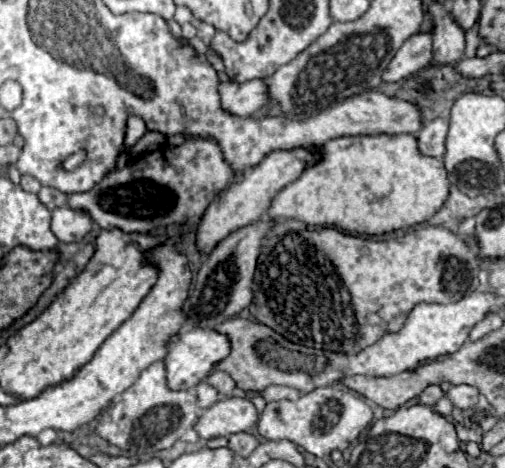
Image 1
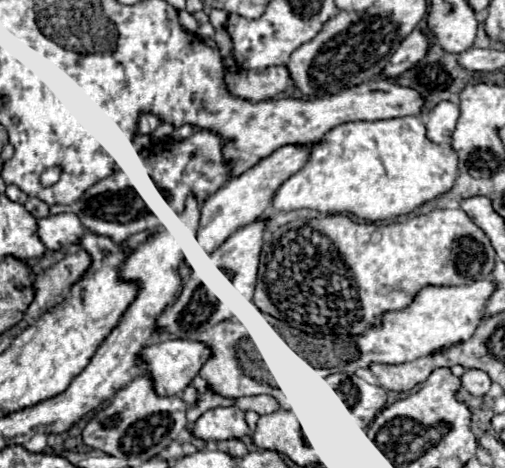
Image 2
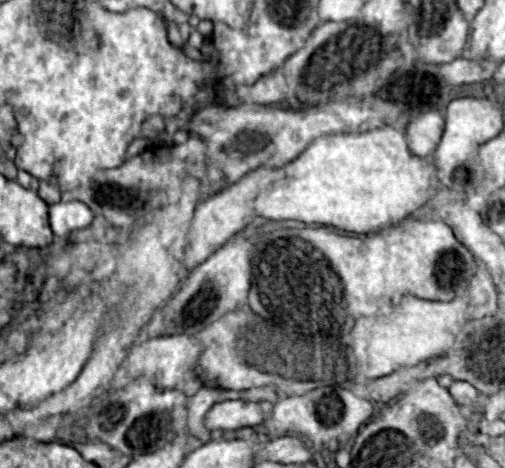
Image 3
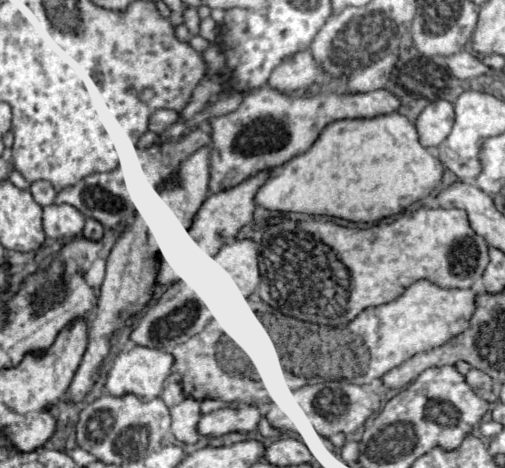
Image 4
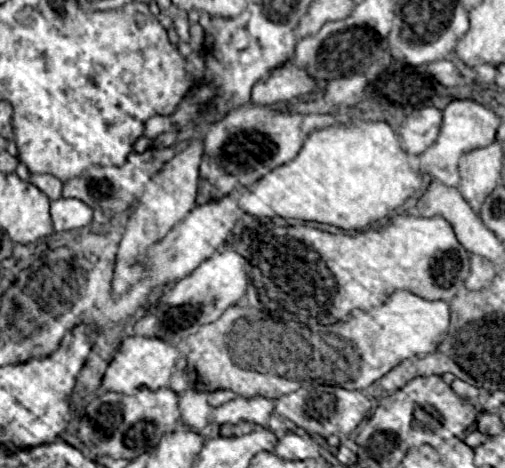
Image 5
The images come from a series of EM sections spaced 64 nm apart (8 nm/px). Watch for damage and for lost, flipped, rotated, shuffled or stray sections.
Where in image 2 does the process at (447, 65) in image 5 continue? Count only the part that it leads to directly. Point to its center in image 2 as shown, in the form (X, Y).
(477, 60)

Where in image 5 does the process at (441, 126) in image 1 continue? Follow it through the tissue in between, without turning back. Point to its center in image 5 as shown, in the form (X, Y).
(418, 131)

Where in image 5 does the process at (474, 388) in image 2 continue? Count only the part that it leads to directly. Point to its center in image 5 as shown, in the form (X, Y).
(465, 390)

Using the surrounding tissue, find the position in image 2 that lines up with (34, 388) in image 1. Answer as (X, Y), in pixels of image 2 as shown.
(24, 397)

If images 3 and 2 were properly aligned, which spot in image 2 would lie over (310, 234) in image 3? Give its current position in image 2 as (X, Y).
(321, 223)

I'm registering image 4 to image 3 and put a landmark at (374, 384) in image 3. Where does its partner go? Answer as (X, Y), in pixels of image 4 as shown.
(384, 377)

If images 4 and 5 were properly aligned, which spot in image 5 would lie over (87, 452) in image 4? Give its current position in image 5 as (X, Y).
(96, 446)

